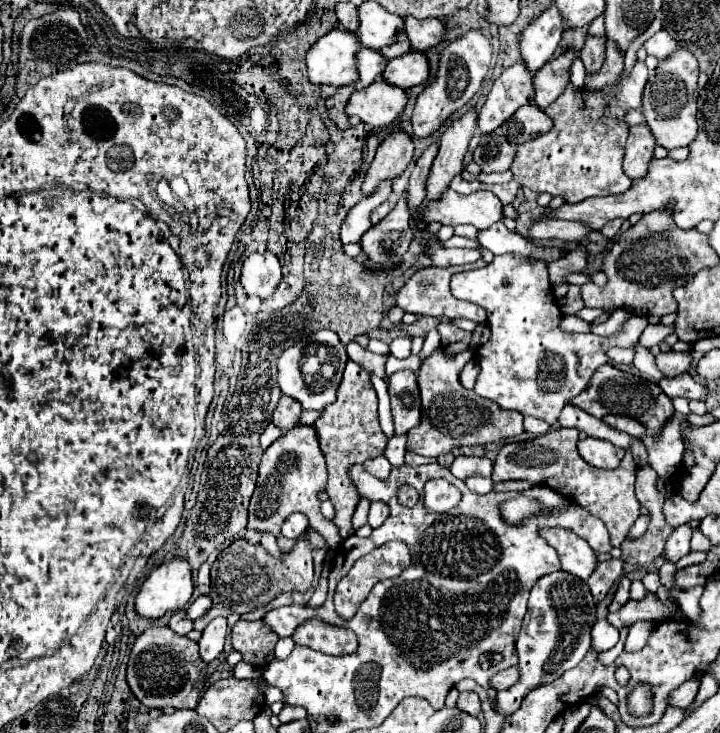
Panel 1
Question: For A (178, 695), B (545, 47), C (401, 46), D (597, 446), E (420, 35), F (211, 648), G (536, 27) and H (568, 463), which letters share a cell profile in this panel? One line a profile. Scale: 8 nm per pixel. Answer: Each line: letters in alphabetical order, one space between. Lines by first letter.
A
B G
C
D
E
F
H

